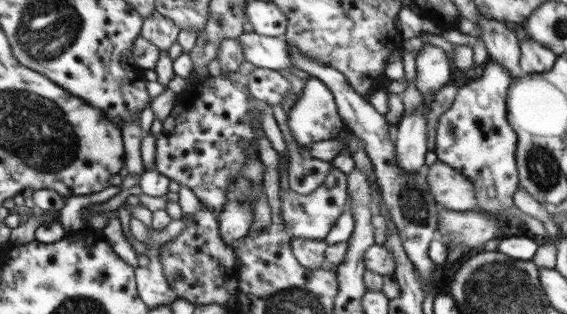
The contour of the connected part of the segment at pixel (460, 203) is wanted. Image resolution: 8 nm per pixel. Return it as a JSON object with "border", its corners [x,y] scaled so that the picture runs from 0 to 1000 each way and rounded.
{"border":[[[771,513],[748,538],[767,643],[797,672],[843,669],[841,605],[834,580],[792,522]]]}

